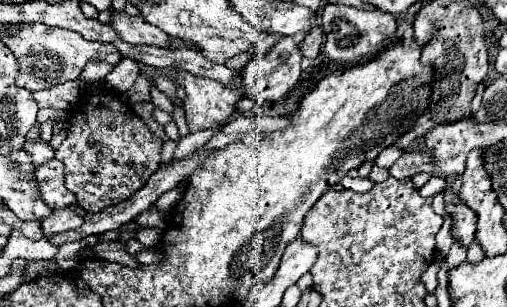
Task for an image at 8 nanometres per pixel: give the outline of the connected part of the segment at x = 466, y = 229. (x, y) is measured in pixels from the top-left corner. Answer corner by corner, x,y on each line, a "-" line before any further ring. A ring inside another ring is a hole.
449,193
445,195
445,207
453,217
451,235
455,243
461,243
467,249
475,239
475,213
469,207
463,207
459,199
451,199

